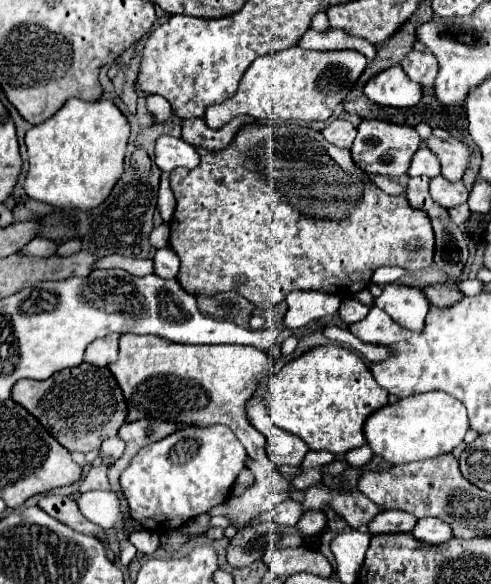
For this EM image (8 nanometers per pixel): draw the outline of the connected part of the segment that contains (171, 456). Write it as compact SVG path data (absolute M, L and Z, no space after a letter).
M212 424L212 426L184 426L176 430L172 436L166 436L164 440L158 440L150 444L148 448L142 448L130 462L130 466L120 476L122 492L130 506L132 520L140 522L146 530L164 534L180 528L182 524L190 522L198 514L210 512L210 508L222 504L238 478L238 474L246 468L246 448L240 444L240 440L232 434L230 428Z

